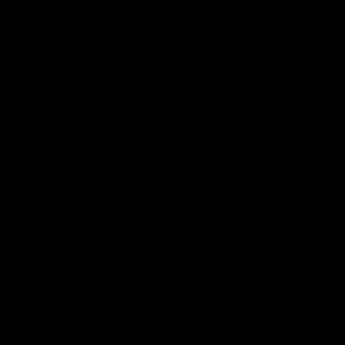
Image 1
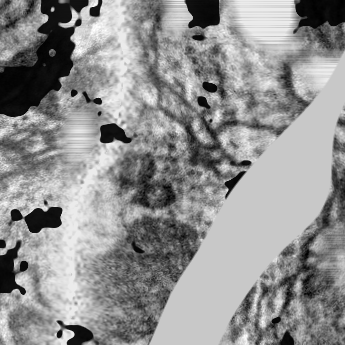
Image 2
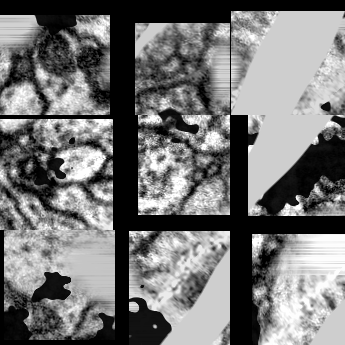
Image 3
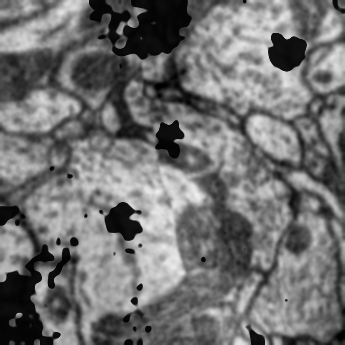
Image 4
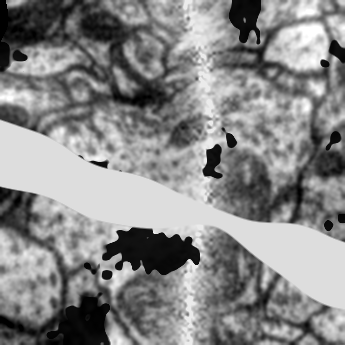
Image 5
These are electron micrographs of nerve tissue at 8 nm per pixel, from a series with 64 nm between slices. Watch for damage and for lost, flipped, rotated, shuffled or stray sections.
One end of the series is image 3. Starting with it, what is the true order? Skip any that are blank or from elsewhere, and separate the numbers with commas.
3, 2, 5, 4

